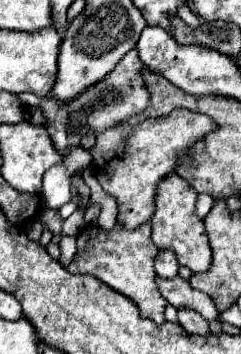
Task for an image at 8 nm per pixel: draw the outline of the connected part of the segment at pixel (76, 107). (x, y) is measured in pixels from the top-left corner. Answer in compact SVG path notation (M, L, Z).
M132 48L104 80L90 86L82 96L74 98L70 104L58 104L52 98L38 98L28 92L16 94L16 98L28 106L42 106L44 116L48 118L48 124L46 124L48 134L50 134L56 150L60 154L64 154L66 150L80 144L80 138L88 132L88 128L92 128L94 132L104 132L104 130L112 128L114 124L140 114L148 106L148 90L144 86L144 80L140 80L142 66L144 64L138 58L138 50Z

